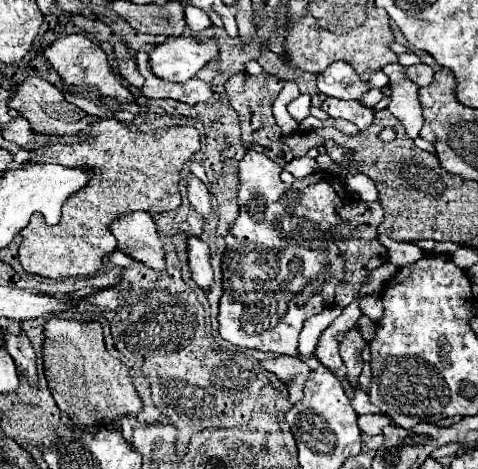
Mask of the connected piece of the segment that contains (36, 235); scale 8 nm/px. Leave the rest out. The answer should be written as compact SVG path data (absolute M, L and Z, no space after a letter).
M115 118L99 120L97 124L91 124L89 132L93 138L83 144L45 144L35 146L29 150L29 162L55 162L55 164L77 164L77 166L91 166L95 168L95 174L91 176L85 190L79 190L75 196L69 196L69 200L63 206L63 216L57 226L49 226L41 214L33 214L27 228L21 230L21 244L19 244L19 260L25 272L45 276L45 278L67 278L67 276L81 276L81 274L97 274L103 270L105 260L111 252L117 250L117 240L109 232L109 224L113 220L127 216L127 212L149 212L149 214L161 214L161 212L173 212L181 206L181 194L179 194L179 180L183 164L191 162L195 152L201 148L201 136L197 128L191 126L175 126L155 132L139 132Z

